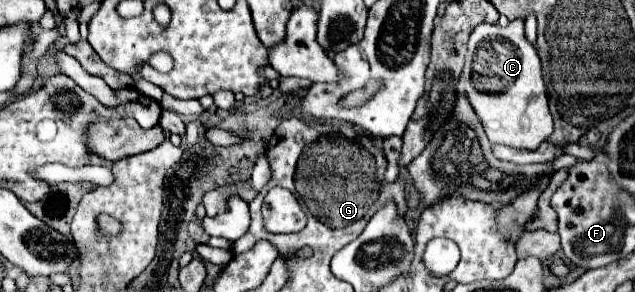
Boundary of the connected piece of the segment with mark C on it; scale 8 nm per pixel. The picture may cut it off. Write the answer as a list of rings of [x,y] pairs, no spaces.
[[[521,18],[511,20],[505,28],[499,24],[487,24],[487,22],[479,24],[469,36],[465,58],[467,60],[465,60],[459,84],[463,86],[463,94],[467,94],[491,144],[507,144],[507,146],[515,146],[515,148],[533,150],[551,136],[553,118],[549,112],[541,58],[537,54],[537,48],[525,38],[525,20],[521,20]]]

